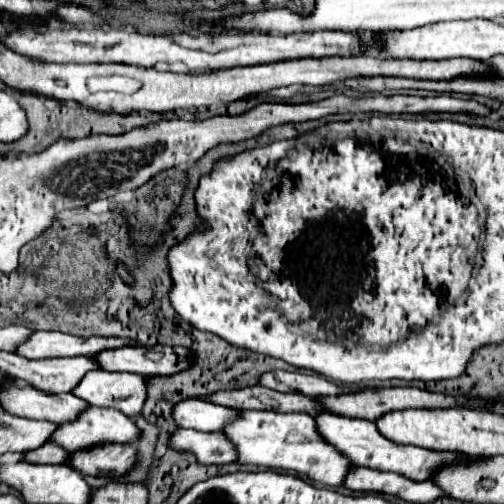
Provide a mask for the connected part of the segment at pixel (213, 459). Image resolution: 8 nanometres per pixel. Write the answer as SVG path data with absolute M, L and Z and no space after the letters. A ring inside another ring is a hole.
M176 428L174 434L168 438L168 448L176 452L190 452L196 456L200 464L230 464L234 462L234 450L230 450L230 442L222 438L222 432L196 432L196 430L186 430L186 428Z

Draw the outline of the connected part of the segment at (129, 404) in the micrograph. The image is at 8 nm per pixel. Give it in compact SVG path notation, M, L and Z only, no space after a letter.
M90 370L72 394L84 402L90 402L90 406L116 408L126 416L136 416L146 400L146 382L144 376L132 372Z

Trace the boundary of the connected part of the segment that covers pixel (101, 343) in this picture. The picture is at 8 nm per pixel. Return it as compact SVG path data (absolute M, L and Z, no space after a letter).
M36 330L32 332L22 344L14 348L16 354L24 358L60 358L60 356L94 356L98 350L108 350L108 348L120 348L124 344L134 344L128 338L102 338L102 336L92 336L92 338L78 338L72 334L64 332L44 332Z

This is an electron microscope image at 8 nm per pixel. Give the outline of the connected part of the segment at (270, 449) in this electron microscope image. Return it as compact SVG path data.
M238 410L236 418L222 428L224 436L236 448L238 464L254 464L276 470L292 470L326 486L342 486L342 478L350 462L326 444L316 432L316 422L306 412L276 412L276 410Z

